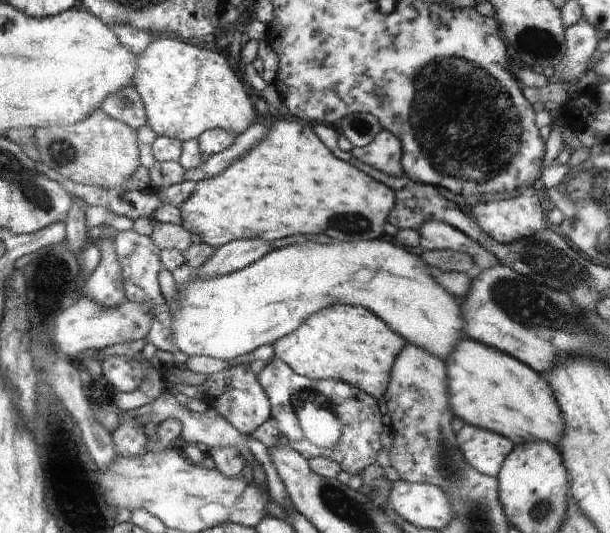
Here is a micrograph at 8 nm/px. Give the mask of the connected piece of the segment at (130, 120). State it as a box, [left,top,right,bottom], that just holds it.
[101,86,147,130]

